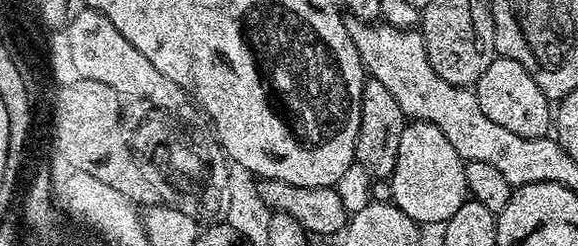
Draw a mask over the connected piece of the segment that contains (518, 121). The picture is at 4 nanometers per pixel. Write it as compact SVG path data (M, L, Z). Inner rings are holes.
M495 56L494 61L488 63L488 71L480 75L476 92L480 111L484 111L484 115L488 115L488 119L499 127L513 131L524 139L540 139L551 132L551 102L546 100L544 91L540 91L536 79L532 79L532 75L528 75L528 71L524 71L516 59Z

